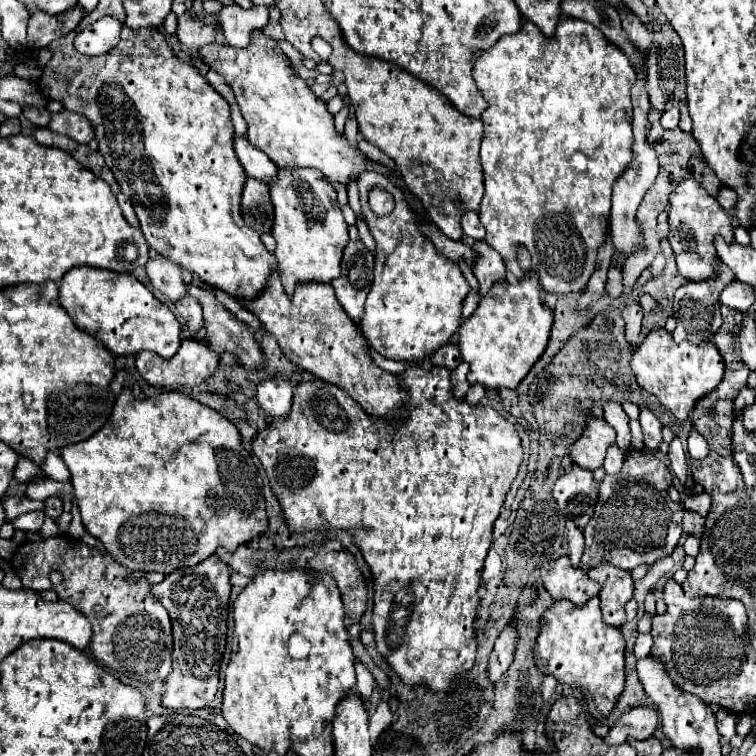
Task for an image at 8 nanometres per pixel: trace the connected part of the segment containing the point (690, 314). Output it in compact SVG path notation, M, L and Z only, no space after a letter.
M716 259L716 275L706 279L706 281L688 281L686 285L678 287L676 295L674 295L674 313L676 313L676 331L674 331L674 339L676 341L684 341L690 339L692 343L702 343L706 339L712 339L714 331L718 331L718 327L722 325L722 317L720 317L720 303L718 303L718 291L722 291L722 287L726 287L726 283L734 281L734 273L730 271L728 265L724 265L720 259Z

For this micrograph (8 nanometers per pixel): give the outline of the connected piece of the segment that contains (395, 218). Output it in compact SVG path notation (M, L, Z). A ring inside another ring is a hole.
M364 171L358 179L358 187L360 187L360 205L362 205L362 213L366 219L366 225L388 225L386 231L380 233L380 237L390 237L390 251L386 251L386 245L376 245L376 267L374 267L374 281L372 281L372 289L368 293L366 305L364 305L364 317L360 323L360 329L366 337L366 341L386 359L394 359L394 361L424 361L430 359L432 353L442 347L452 333L458 329L462 317L460 317L460 309L462 309L462 301L470 291L468 281L464 279L460 267L446 259L444 255L440 255L434 249L434 243L430 243L430 239L426 239L426 235L420 233L418 227L418 217L416 213L410 209L410 205L404 199L404 193L382 173L376 171ZM372 187L382 187L388 193L394 195L396 207L390 215L386 217L378 217L376 213L370 211L368 207L368 191Z

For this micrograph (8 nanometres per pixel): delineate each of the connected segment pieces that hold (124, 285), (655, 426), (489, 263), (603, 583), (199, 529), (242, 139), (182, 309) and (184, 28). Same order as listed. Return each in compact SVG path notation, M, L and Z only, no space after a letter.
M74 267L60 281L60 303L74 321L74 325L86 335L98 339L112 355L132 355L140 351L152 351L162 359L170 359L180 347L180 323L166 303L158 301L154 293L130 273L114 273L98 267Z
M640 407L640 425L642 425L642 431L644 431L644 445L650 447L652 451L658 451L658 445L662 441L660 419L648 407Z
M474 241L472 249L478 253L472 269L480 283L480 295L486 295L492 283L496 283L498 279L506 279L506 267L502 263L502 257L484 241Z
M612 563L596 565L588 571L588 577L600 583L600 607L604 621L612 627L622 627L626 621L624 605L634 595L634 579L630 571L616 569Z
M126 387L120 393L108 423L102 425L90 439L86 439L78 445L64 447L60 451L60 457L64 459L64 463L70 471L70 481L72 481L72 487L74 487L74 495L76 495L78 509L80 509L82 523L84 523L86 531L90 535L94 535L96 539L100 539L102 545L106 547L106 551L128 571L146 571L146 573L160 571L160 573L168 575L176 569L192 567L192 565L204 561L218 547L224 547L226 551L234 551L236 547L240 547L244 543L250 543L252 537L262 535L268 527L268 517L266 517L266 509L264 509L264 495L262 495L262 479L258 477L258 469L256 469L256 463L254 463L252 455L240 443L238 429L228 419L224 419L218 411L190 399L190 395L186 395L184 391L162 391L156 397L136 399L132 395L132 389Z
M236 135L234 137L234 151L246 171L248 177L256 177L262 179L264 183L270 183L276 177L276 167L274 163L268 159L266 153L262 153L260 149L256 149L246 135Z
M186 295L182 297L180 301L176 301L174 305L170 305L170 309L188 323L188 329L184 331L184 337L192 337L196 335L194 331L204 323L202 319L202 305L192 297L192 295Z
M180 15L178 17L178 39L188 49L200 49L204 45L214 43L216 29L212 25L206 25L200 21L200 17Z

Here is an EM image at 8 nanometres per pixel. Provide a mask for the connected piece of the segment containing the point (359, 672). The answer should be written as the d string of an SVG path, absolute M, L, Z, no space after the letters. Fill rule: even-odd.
M356 661L356 691L360 693L360 697L364 699L364 703L368 703L370 693L374 689L374 675L368 671L368 667L360 661Z

